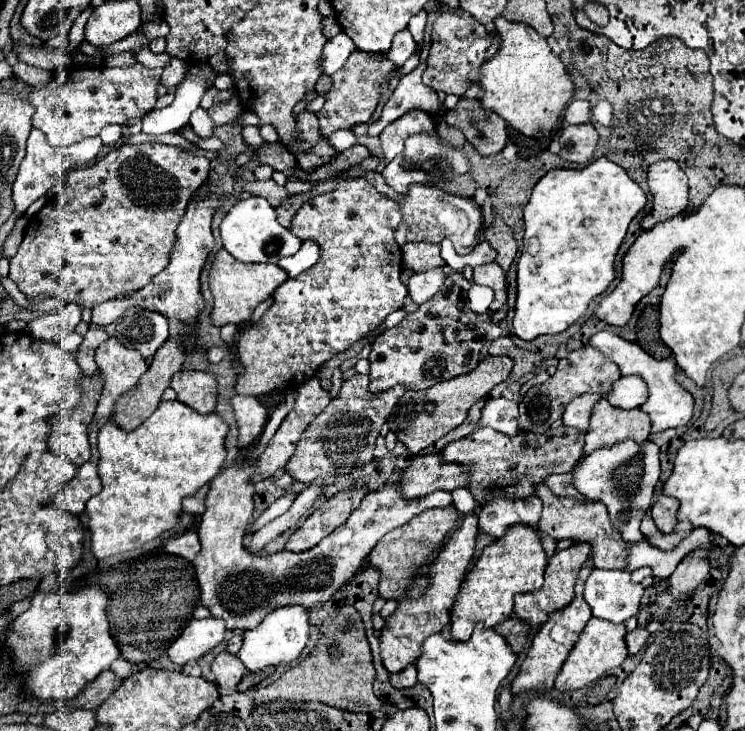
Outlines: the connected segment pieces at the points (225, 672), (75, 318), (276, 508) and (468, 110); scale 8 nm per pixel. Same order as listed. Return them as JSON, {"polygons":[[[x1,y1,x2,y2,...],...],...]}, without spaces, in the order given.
{"polygons":[[[223,651,215,657,215,661,211,665,211,671,215,675,217,685,235,687,245,675,245,665,237,659,237,655,231,655,231,653]],[[61,307,55,313,41,315,27,323,25,333,37,339,51,339,51,341,63,341,71,331,75,331,75,325,81,321,81,309,75,307]],[[283,495,283,497,279,497,275,503,271,503,271,505,269,505,269,507,255,519,255,523,253,523,253,527,251,527,249,531,257,531,261,525,265,525,265,523,273,521,275,517,283,515,283,513,291,507,293,499,295,499,295,495]],[[459,99,455,109,445,113,447,125,463,131,465,139,481,153,495,155,507,143,507,123,485,111,477,99]]]}

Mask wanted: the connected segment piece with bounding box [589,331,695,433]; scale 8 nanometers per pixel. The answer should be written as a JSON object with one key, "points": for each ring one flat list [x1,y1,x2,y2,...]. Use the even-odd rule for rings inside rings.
{"points":[[599,331,597,335,593,335,589,339,589,345,595,347,597,351,601,351,605,357,609,357,613,363,617,363,621,375,639,375,647,383,649,397,641,405,641,411,649,413,649,417,651,417,651,433,659,433,659,431,665,431,671,427,675,429,675,427,687,425,687,421,693,417,693,403,695,401,693,401,691,393,677,383,677,379,675,379,677,365,675,365,673,357,655,359,649,353,645,353,637,343,625,341,611,331]]}

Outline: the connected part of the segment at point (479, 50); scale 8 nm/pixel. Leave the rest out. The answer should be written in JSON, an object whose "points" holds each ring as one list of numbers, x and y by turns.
{"points":[[441,13,433,23,431,49,427,57,427,69,423,73,423,83,433,91,453,93,461,97,471,83,479,81,479,67,485,59,497,53,499,37,497,33,487,33,485,27,475,23,473,17,459,17,455,13]]}

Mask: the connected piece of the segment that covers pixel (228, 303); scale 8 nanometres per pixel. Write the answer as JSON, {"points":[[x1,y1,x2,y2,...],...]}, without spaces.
{"points":[[219,249,215,255,215,261,209,271,209,289,213,293,213,309,211,309,211,323,215,327,223,327,227,323,247,323,251,319,253,309,271,297,271,293,287,281,285,271,281,271,277,265,261,263,261,265,249,265,241,263,235,257,231,257,225,249]]}

